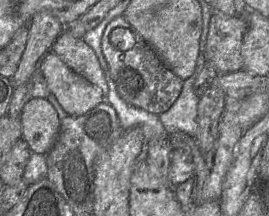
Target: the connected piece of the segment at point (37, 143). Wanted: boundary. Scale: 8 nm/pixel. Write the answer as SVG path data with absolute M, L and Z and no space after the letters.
M31 98L19 116L22 139L29 149L46 155L53 147L60 130L61 119L47 98Z

